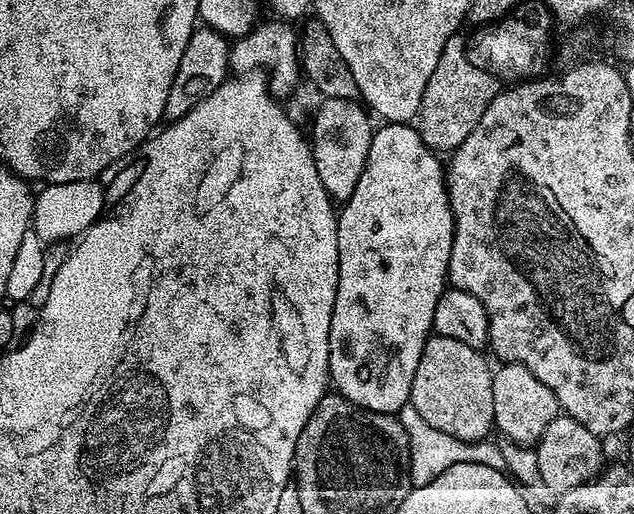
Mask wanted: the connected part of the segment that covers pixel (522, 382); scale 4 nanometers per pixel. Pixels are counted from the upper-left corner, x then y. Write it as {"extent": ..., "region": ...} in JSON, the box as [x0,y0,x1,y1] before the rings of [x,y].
{"extent":[493,363,561,445],"region":[[[503,363],[493,371],[493,413],[495,427],[503,434],[504,440],[524,445],[538,444],[545,433],[549,421],[553,421],[561,413],[557,397],[549,385],[541,385],[529,369],[520,363]]]}

